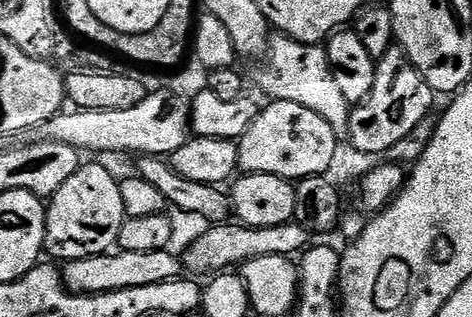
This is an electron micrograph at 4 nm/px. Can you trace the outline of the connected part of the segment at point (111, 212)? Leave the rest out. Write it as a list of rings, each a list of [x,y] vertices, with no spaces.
[[[80,164],[78,171],[69,175],[49,199],[46,256],[66,263],[112,252],[127,218],[125,199],[121,199],[120,178],[115,178],[103,165]]]

